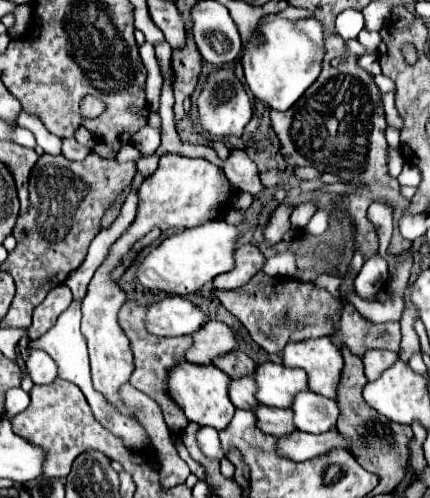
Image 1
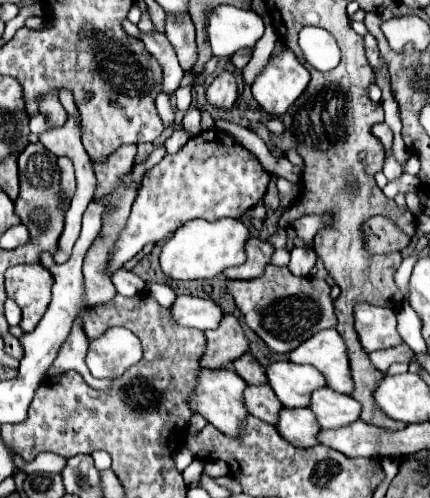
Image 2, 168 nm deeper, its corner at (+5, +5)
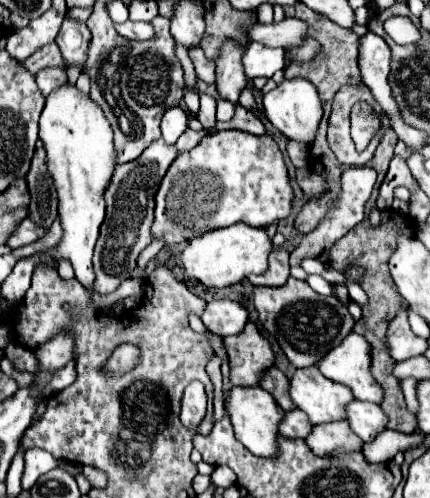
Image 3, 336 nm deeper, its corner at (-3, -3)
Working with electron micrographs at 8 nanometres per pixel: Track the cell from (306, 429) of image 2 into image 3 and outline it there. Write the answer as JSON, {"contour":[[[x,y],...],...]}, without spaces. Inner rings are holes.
{"contour":[[[346,420],[314,426],[306,442],[312,448],[312,452],[318,452],[318,456],[360,452],[364,448],[364,442],[352,432]]]}

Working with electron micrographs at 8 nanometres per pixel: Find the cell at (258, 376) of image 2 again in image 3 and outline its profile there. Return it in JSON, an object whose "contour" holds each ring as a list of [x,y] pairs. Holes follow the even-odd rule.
{"contour":[[[272,366],[272,368],[264,374],[260,386],[274,396],[274,400],[278,402],[278,406],[280,406],[284,412],[290,412],[290,410],[296,408],[296,404],[292,402],[292,398],[290,398],[290,394],[288,394],[288,388],[290,388],[288,378],[284,380],[284,374],[282,374],[276,366]]]}

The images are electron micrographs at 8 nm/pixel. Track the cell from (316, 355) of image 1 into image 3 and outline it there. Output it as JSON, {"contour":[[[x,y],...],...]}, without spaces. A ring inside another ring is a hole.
{"contour":[[[350,332],[340,346],[336,346],[320,364],[320,372],[330,380],[348,386],[354,392],[354,398],[368,402],[382,402],[384,390],[370,372],[372,364],[372,346],[364,336]]]}

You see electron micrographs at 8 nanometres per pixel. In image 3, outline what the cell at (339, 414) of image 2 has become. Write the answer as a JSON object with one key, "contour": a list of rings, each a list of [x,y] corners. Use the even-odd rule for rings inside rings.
{"contour":[[[354,400],[348,406],[348,422],[350,422],[350,428],[364,442],[372,442],[382,430],[386,430],[388,418],[386,418],[384,410],[380,408],[380,404]]]}

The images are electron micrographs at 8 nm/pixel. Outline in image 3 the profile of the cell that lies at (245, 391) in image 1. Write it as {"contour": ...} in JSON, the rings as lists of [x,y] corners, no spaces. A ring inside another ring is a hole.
{"contour":[[[302,410],[286,412],[286,418],[280,424],[280,434],[286,438],[306,438],[310,430],[312,430],[312,422]]]}

